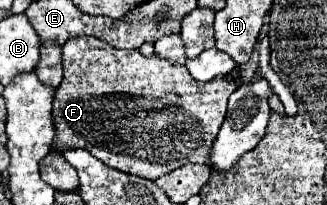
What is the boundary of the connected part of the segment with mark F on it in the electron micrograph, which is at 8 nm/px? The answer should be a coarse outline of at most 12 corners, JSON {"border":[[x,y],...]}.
{"border":[[63,44],[51,152],[157,180],[209,148],[237,84]]}

